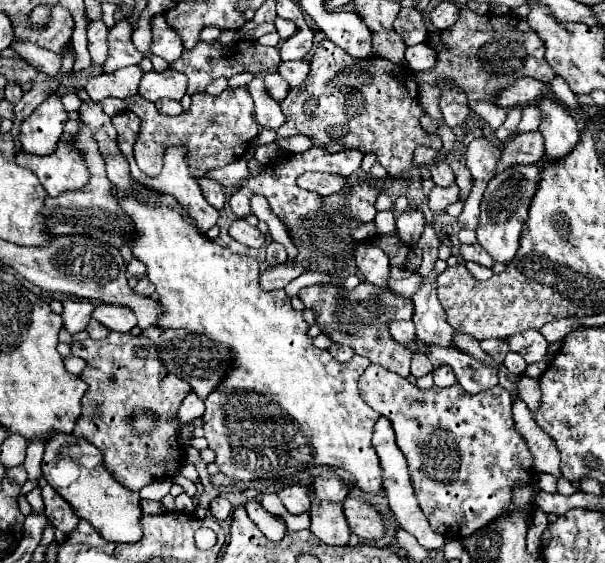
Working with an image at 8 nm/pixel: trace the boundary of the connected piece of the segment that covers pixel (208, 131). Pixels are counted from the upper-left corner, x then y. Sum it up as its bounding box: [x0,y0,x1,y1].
[125,88,259,178]

